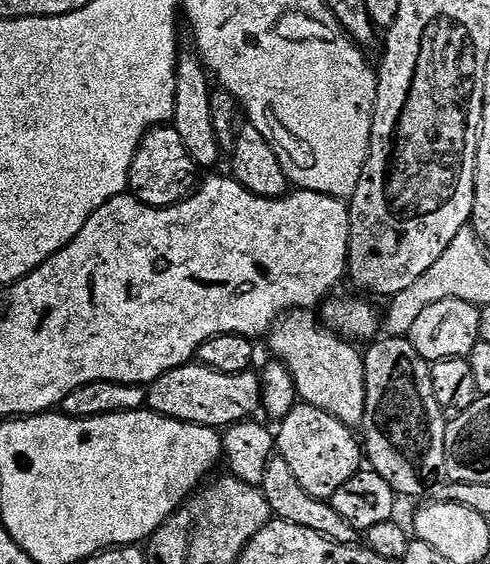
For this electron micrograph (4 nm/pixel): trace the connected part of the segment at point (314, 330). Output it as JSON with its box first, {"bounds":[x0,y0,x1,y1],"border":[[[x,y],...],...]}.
{"bounds":[270,309,365,424],"border":[[[291,309],[270,324],[272,356],[286,366],[302,402],[335,415],[345,424],[358,424],[365,405],[363,355],[350,347],[342,334],[334,335],[311,315],[314,314],[307,309]]]}

